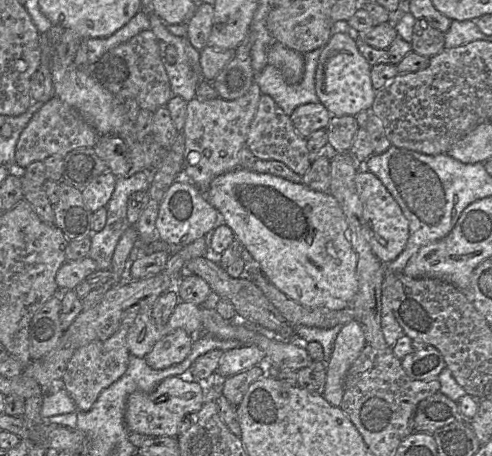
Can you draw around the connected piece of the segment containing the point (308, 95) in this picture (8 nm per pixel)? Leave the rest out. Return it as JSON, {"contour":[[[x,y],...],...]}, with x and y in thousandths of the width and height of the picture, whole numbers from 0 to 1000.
{"contour":[[[654,105],[618,118],[620,154],[614,175],[598,186],[585,184],[569,151],[543,140],[518,167],[533,206],[547,208],[589,254],[610,230],[646,226],[640,195],[640,160]]]}

